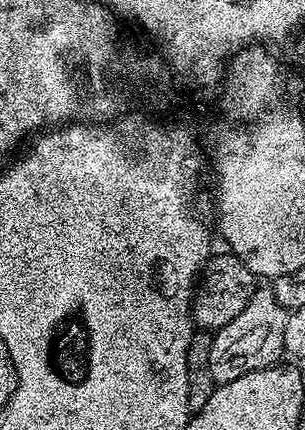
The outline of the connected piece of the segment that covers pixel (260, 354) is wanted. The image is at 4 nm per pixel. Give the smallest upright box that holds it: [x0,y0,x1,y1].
[207,287,288,385]

